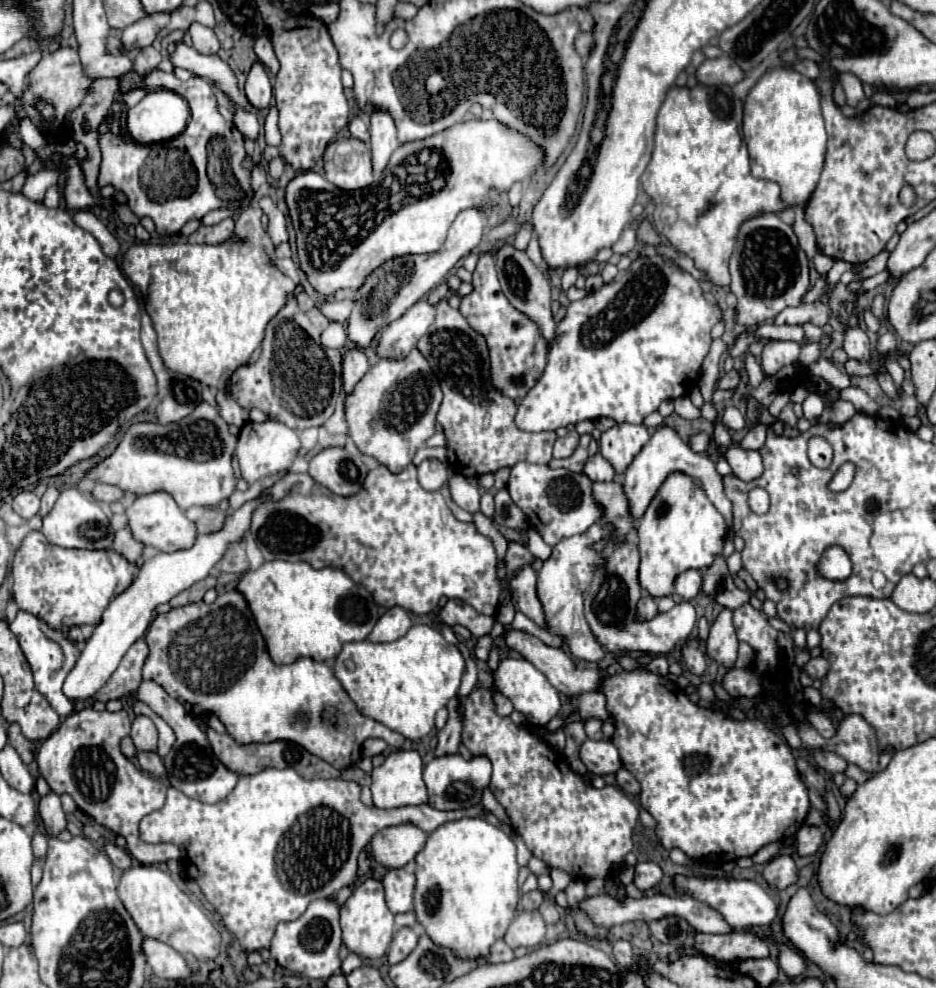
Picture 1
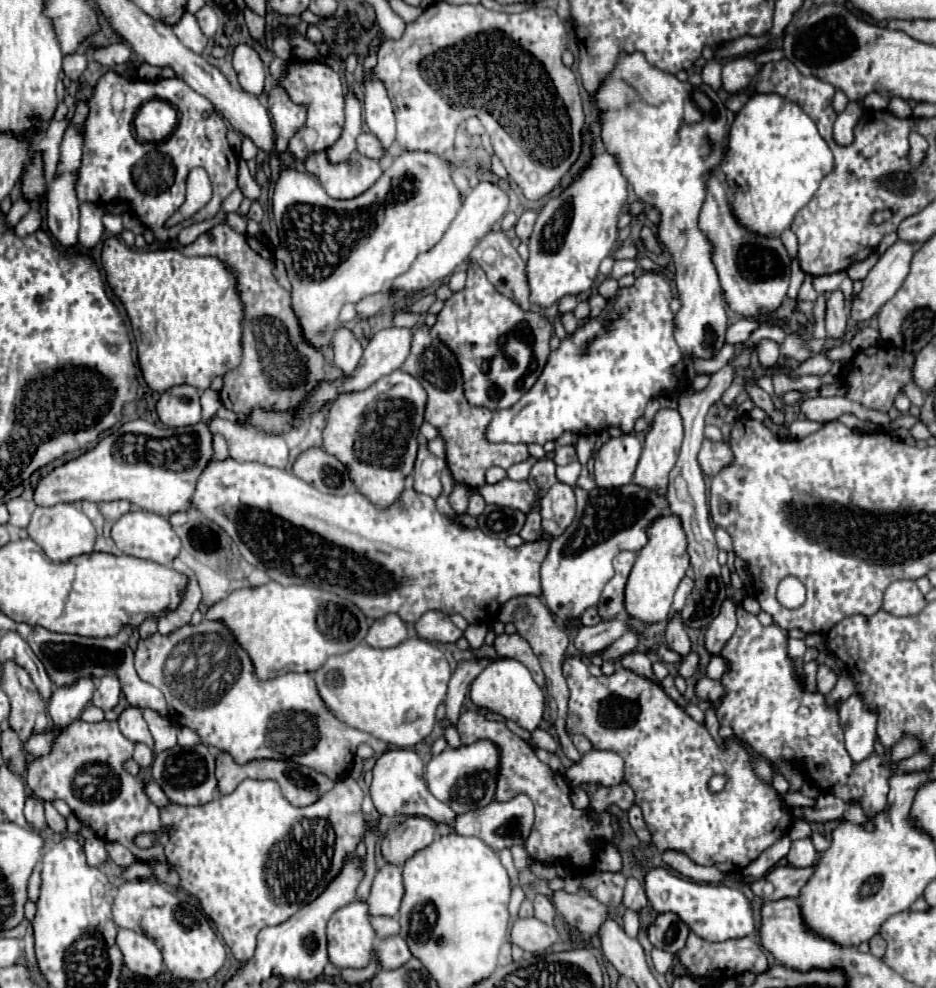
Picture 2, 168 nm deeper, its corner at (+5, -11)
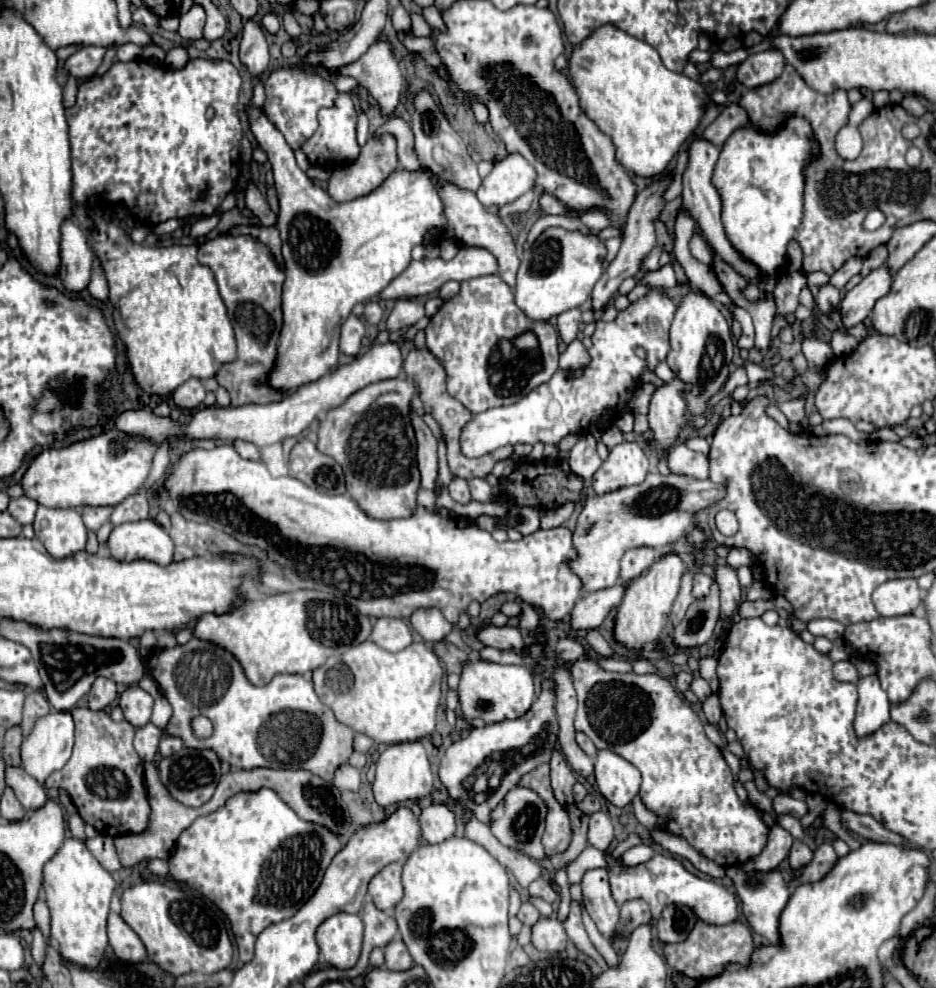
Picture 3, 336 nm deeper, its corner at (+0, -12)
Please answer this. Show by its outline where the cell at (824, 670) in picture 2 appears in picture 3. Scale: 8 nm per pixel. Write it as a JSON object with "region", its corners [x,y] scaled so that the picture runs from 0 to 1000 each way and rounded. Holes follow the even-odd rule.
{"region":[[[895,669],[891,671],[889,675],[889,681],[891,681],[891,687],[893,689],[906,689],[906,691],[917,691],[917,681],[912,677],[912,673],[908,669]]]}

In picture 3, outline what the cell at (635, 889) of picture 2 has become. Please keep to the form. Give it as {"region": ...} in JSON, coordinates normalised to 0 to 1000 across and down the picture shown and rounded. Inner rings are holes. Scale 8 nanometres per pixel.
{"region":[[[675,910],[669,912],[662,918],[662,934],[660,934],[660,942],[667,946],[673,946],[679,938],[694,934],[697,926],[694,926],[694,918],[688,910]]]}

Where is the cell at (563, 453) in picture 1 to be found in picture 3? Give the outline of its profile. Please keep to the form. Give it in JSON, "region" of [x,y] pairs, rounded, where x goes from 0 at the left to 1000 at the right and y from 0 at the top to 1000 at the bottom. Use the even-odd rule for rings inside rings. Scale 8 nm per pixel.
{"region":[[[624,440],[607,459],[607,471],[613,481],[622,483],[624,487],[630,487],[637,475],[643,471],[639,459],[637,459],[637,444],[632,440]]]}

